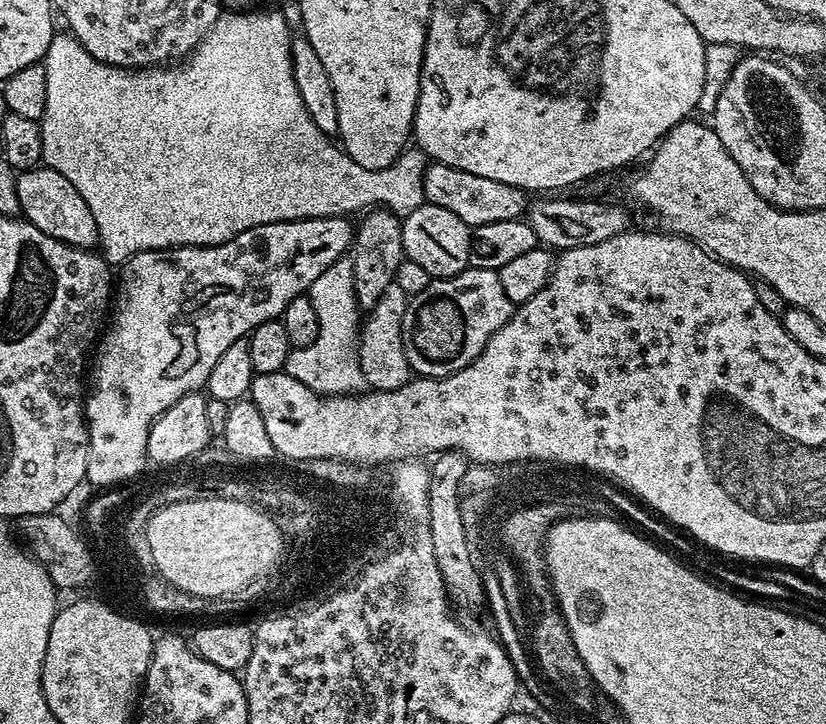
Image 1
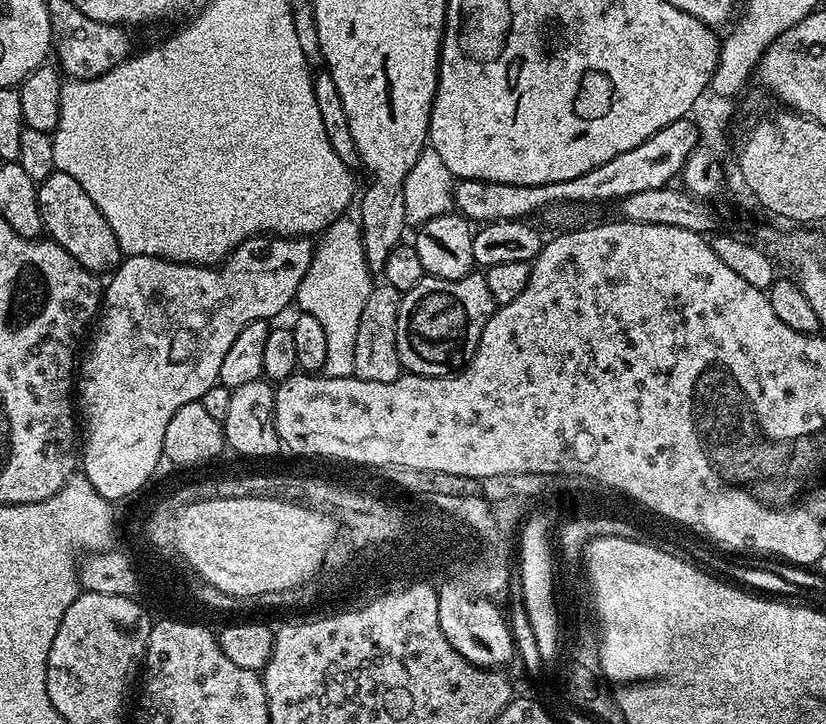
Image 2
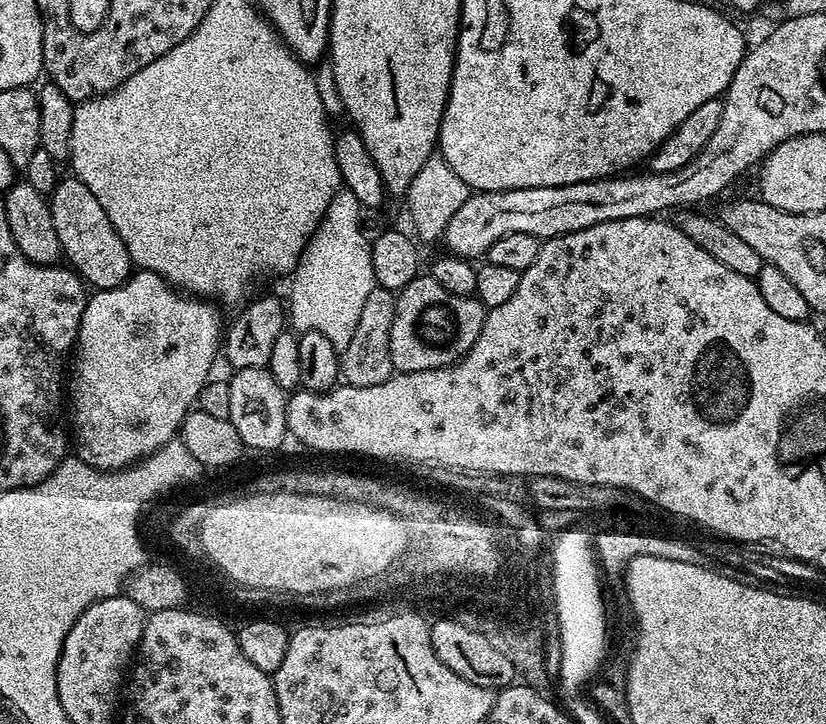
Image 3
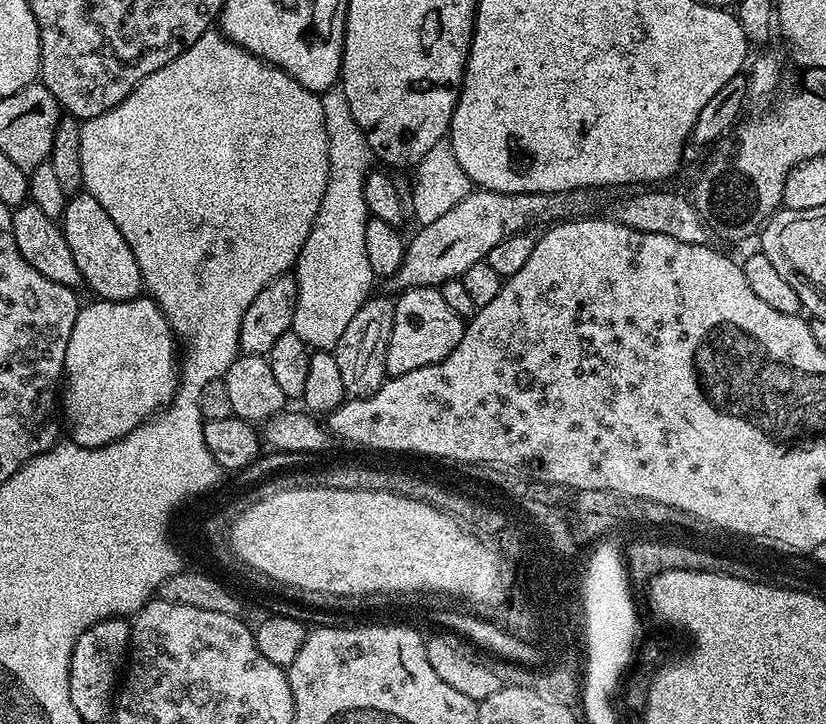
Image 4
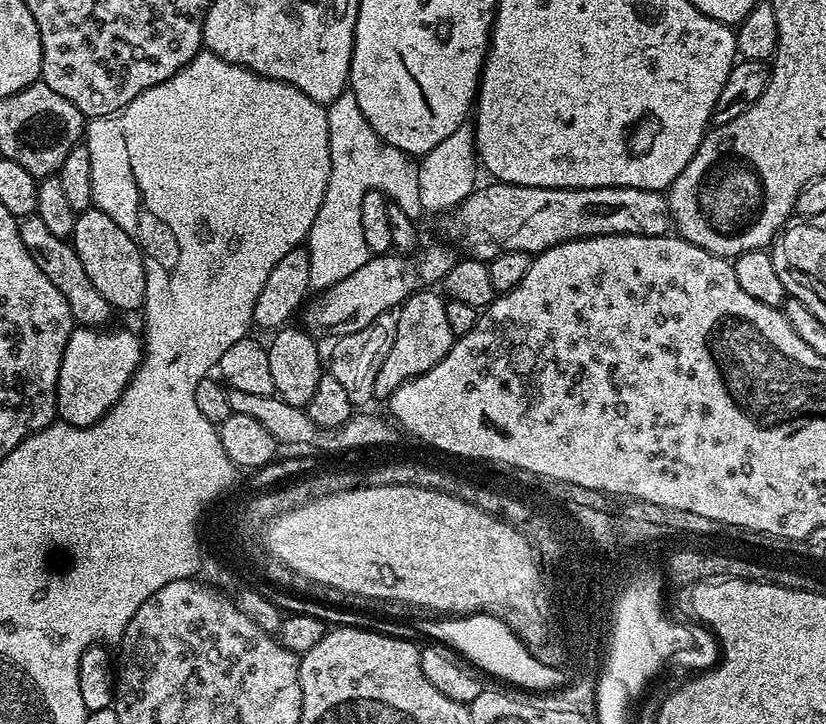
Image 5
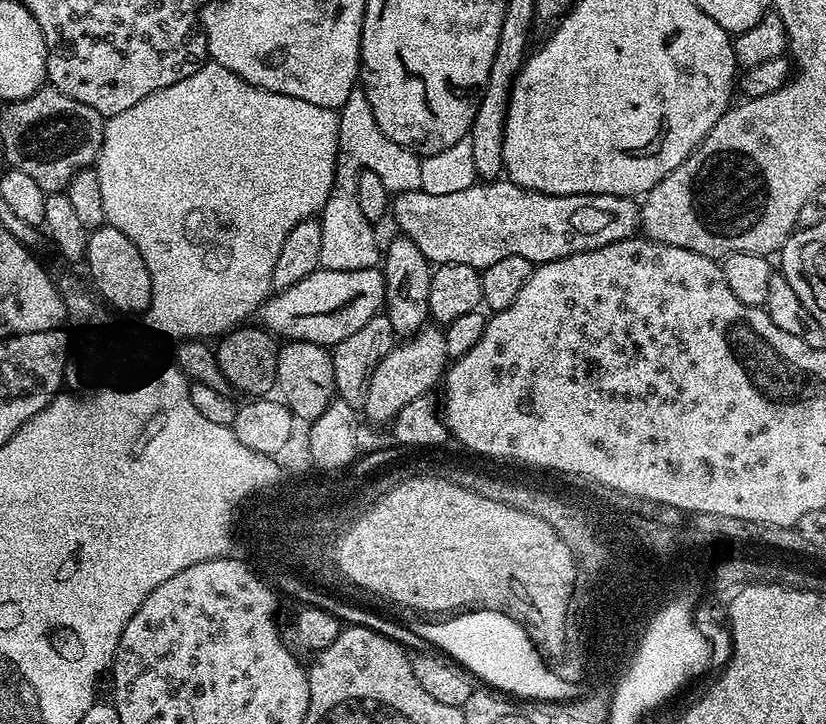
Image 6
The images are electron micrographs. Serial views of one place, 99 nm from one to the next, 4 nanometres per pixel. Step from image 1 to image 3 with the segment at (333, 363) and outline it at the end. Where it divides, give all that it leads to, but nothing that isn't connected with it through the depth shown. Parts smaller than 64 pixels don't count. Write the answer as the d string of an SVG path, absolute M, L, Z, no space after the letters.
M346 190L336 193L315 234L308 237L300 255L300 261L290 274L292 289L289 290L288 296L286 295L286 316L291 327L300 332L323 334L324 337L330 338L330 346L334 346L334 350L338 353L344 352L346 346L350 346L354 326L358 326L358 318L362 315L362 305L370 295L370 290L378 287L372 265L372 246L369 237L364 237L360 215L362 215L362 209L358 198L354 198L354 194Z

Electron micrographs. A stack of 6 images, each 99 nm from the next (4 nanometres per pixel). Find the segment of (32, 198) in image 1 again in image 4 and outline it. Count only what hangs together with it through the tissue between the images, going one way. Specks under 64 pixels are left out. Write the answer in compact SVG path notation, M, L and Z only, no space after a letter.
M86 190L69 195L68 205L64 207L62 227L66 246L70 246L74 263L82 274L87 291L93 292L93 297L122 302L141 295L144 279L138 270L138 258L134 258L134 250L130 250L126 238L122 238L122 230L114 226L114 218L102 210L98 198Z

